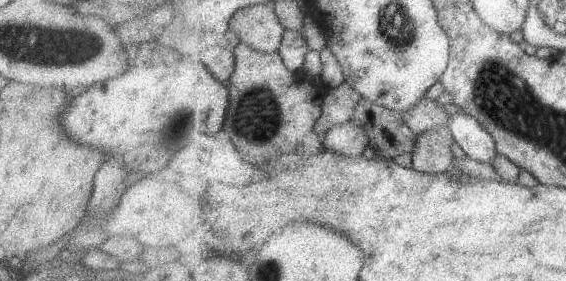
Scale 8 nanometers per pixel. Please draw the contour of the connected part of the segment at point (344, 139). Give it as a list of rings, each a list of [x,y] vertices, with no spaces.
[[[352,118],[336,125],[324,139],[324,148],[348,157],[362,156],[369,137],[367,131]]]

